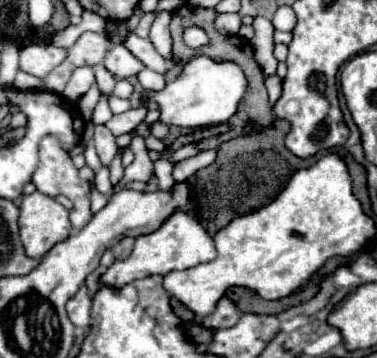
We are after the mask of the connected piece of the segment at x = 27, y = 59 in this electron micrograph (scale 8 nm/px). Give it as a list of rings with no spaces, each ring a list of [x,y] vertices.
[[[37,43],[21,49],[21,71],[45,79],[51,69],[55,69],[67,55],[67,49],[59,49],[55,45]]]

